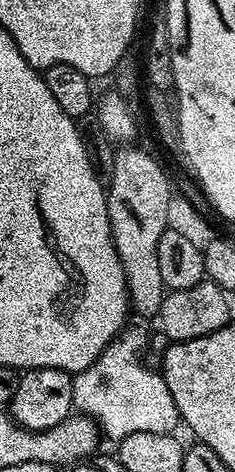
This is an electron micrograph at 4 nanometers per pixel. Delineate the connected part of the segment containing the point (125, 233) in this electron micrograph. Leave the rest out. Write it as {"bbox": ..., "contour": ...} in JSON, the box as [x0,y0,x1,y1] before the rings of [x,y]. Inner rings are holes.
{"bbox":[106,145,173,316],"contour":[[[123,145],[116,150],[113,161],[113,177],[106,184],[107,212],[113,245],[125,269],[127,297],[132,312],[139,315],[158,316],[159,306],[165,294],[161,281],[161,268],[157,265],[157,241],[161,233],[169,230],[167,202],[173,195],[173,183],[163,172],[163,167],[147,151],[136,145]]]}

